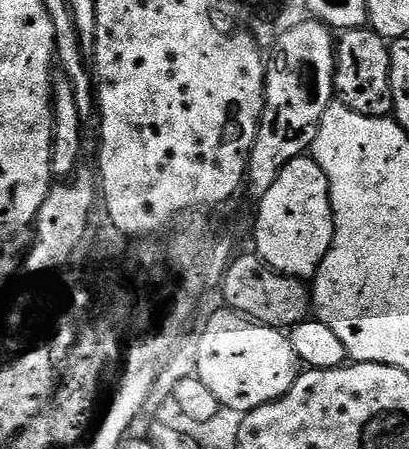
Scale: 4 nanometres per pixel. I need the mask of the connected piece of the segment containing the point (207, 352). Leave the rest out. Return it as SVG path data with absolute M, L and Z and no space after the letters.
M220 308L217 314L209 316L200 334L200 343L196 342L194 349L195 377L200 378L214 396L218 396L225 411L237 410L240 416L290 392L302 373L302 363L283 329L253 322L227 308Z

